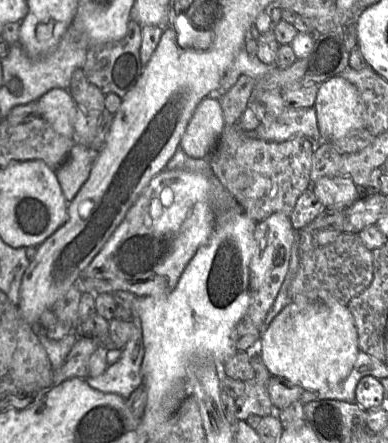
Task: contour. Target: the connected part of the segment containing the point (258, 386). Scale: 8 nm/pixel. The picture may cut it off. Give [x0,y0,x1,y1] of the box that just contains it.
[235,350,278,421]

